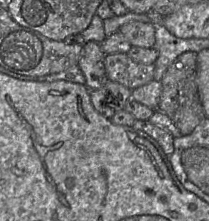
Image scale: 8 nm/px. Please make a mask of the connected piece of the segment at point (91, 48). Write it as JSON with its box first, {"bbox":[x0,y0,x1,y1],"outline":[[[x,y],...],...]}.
{"bbox":[77,41,108,90],"outline":[[[88,41],[82,45],[77,66],[85,77],[85,85],[89,90],[104,88],[108,81],[101,44]]]}

